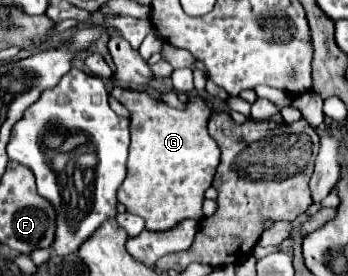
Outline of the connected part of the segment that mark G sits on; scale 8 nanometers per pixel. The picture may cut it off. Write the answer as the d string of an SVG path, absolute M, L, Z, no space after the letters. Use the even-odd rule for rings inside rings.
M114 86L110 92L120 104L130 110L130 152L128 152L128 174L118 190L118 202L128 208L128 212L138 214L146 220L146 230L170 230L184 218L202 218L202 202L204 192L210 188L216 166L220 162L220 150L216 140L208 134L206 122L210 116L210 108L202 98L190 98L186 110L170 108L164 102L158 102L146 92L128 90L122 86Z

